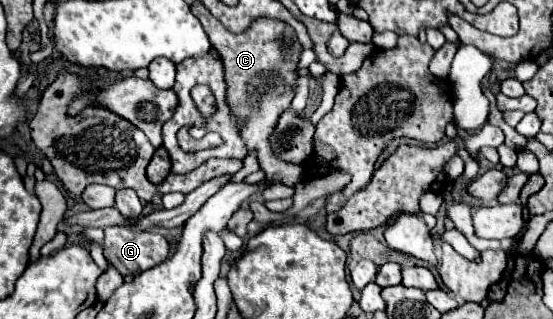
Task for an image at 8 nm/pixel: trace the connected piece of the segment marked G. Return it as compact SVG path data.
M106 227L104 233L104 257L122 275L138 275L166 261L170 253L168 241L156 231L130 231L126 227Z

